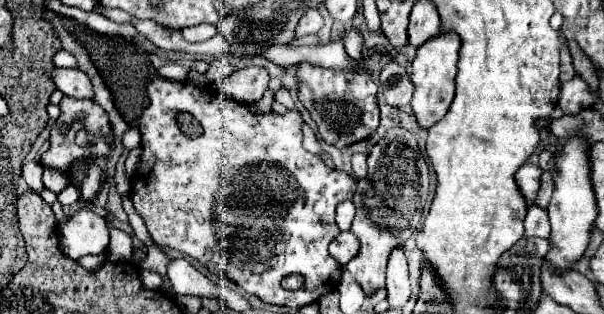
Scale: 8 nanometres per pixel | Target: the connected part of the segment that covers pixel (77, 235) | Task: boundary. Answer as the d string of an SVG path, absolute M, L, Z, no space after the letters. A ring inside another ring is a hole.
M89 209L75 211L59 225L59 249L71 259L105 253L107 243L109 229L105 219Z

